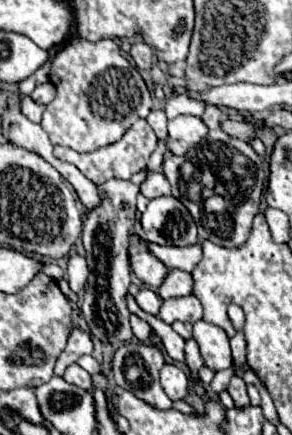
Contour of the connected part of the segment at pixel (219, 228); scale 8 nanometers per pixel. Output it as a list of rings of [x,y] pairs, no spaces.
[[[207,107],[201,119],[209,127],[203,143],[187,151],[187,155],[171,155],[165,159],[165,173],[171,177],[171,195],[193,215],[199,239],[207,239],[221,247],[241,247],[251,235],[251,223],[259,213],[265,191],[263,161],[251,145],[221,131],[219,121],[223,113],[217,107]]]

